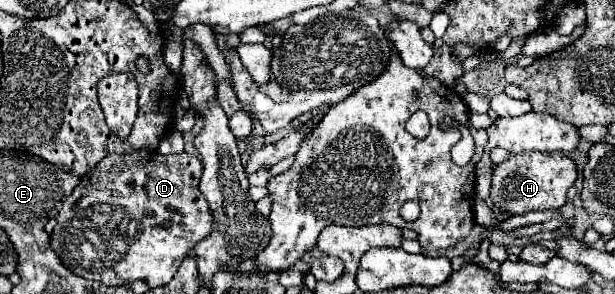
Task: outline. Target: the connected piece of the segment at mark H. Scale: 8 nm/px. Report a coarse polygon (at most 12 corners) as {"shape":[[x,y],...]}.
{"shape":[[562,152],[514,154],[492,174],[508,214],[556,210],[576,182]]}

